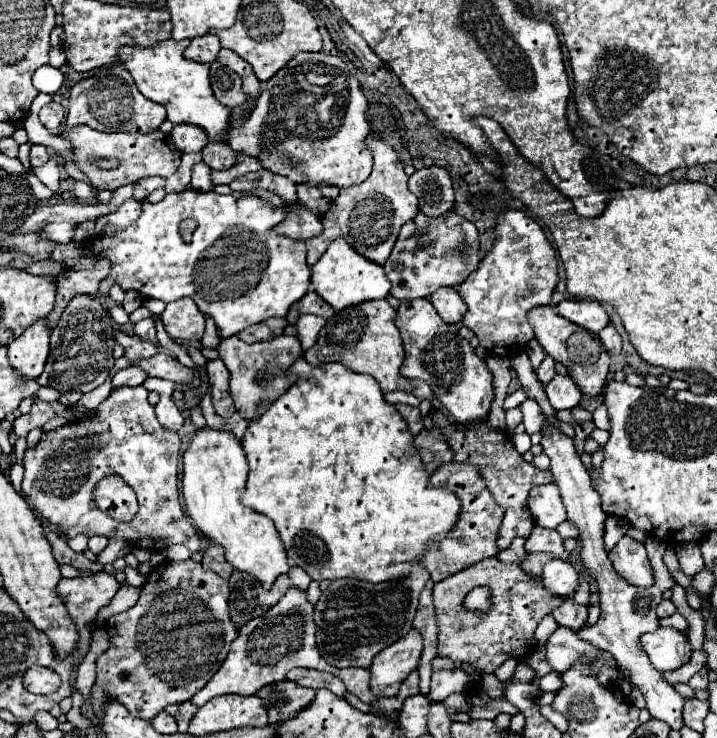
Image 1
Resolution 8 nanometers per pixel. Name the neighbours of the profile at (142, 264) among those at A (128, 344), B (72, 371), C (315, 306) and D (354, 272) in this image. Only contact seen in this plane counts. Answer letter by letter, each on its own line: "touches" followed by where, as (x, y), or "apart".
A: apart
B: touches (99, 301)
C: touches (296, 301)
D: touches (310, 276)

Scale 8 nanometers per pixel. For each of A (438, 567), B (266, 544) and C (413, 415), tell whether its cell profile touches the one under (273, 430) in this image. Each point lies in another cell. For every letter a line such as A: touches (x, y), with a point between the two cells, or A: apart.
A: touches (457, 518)
B: touches (258, 511)
C: touches (404, 420)

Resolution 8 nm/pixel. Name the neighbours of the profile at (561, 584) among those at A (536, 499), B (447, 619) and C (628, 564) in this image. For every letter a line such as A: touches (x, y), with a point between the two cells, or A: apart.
A: apart
B: touches (550, 592)
C: apart

